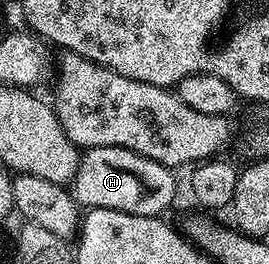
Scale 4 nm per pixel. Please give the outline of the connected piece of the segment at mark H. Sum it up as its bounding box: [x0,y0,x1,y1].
[69,147,176,217]

